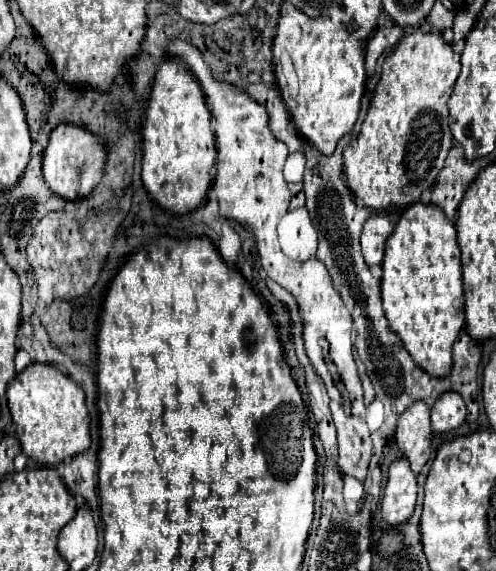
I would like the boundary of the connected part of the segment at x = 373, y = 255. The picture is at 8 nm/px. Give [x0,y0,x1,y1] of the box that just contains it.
[361,215,393,267]

